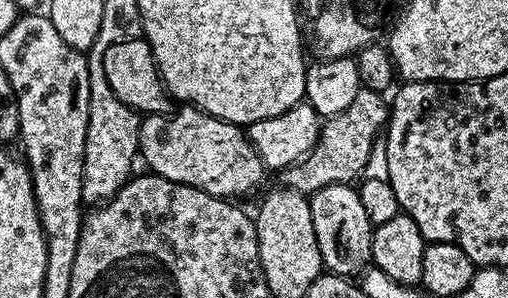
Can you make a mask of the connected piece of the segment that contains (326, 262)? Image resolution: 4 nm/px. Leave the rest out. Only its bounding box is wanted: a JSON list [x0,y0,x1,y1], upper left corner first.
[309,184,375,278]

